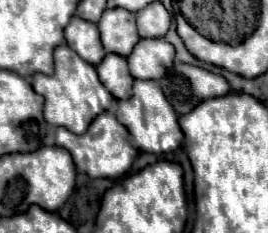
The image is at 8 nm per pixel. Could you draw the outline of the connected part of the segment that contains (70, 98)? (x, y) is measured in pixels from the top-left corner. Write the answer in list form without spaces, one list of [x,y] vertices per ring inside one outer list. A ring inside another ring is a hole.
[[[59,45],[55,49],[55,73],[53,75],[33,75],[31,87],[37,95],[45,99],[43,103],[43,117],[49,125],[55,127],[67,127],[73,133],[85,133],[89,123],[101,115],[103,111],[111,109],[113,95],[103,87],[103,83],[97,77],[97,71],[93,65],[83,61],[73,49],[67,45]]]

